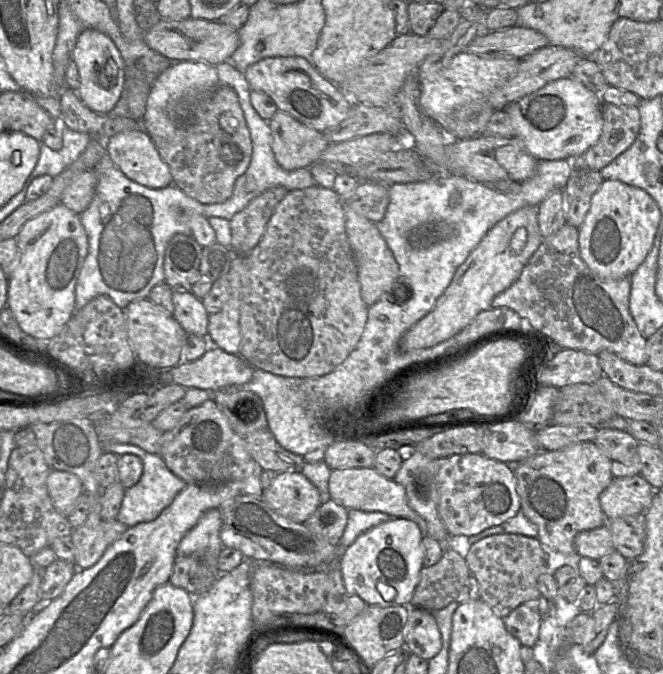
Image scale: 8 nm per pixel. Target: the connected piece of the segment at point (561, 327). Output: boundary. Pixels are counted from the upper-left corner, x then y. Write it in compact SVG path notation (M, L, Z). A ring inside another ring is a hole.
M565 223L561 229L543 239L519 278L506 290L495 296L492 308L508 307L529 323L533 329L548 336L553 347L567 348L598 355L608 350L632 365L647 363L646 339L638 330L629 311L630 277L605 280L593 272L579 252L579 229Z

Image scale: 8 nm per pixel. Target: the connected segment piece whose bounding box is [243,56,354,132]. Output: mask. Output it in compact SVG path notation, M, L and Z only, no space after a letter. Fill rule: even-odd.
M300 56L267 57L249 66L243 73L251 90L267 94L277 108L319 132L339 125L349 114L353 101L334 83L322 76L309 59Z

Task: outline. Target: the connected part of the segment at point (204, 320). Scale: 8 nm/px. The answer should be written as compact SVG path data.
M173 291L174 311L172 316L187 334L206 336L208 334L209 314L202 300L191 291Z

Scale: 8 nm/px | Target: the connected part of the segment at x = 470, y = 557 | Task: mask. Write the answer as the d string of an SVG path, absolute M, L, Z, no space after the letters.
M508 533L491 535L472 544L465 559L479 584L480 599L501 618L541 596L537 579L547 572L548 555L538 538Z

